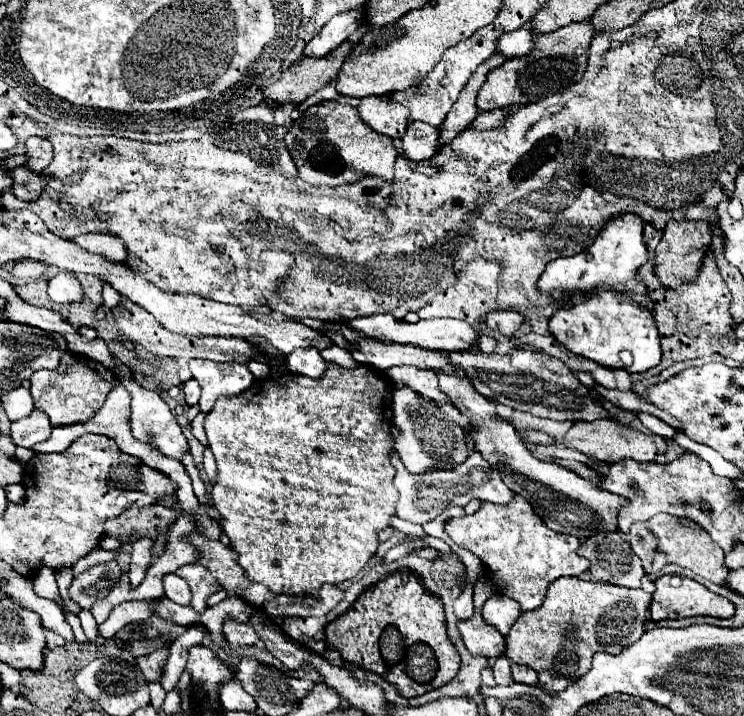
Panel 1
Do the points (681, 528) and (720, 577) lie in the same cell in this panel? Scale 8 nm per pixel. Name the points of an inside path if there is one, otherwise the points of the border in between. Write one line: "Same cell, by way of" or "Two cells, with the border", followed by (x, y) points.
Same cell, by way of (695, 554)

